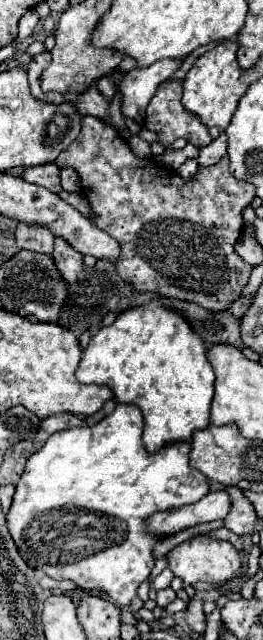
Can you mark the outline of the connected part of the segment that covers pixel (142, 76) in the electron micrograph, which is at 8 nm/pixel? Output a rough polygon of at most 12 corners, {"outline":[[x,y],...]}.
{"outline":[[184,58],[130,70],[118,84],[122,114],[142,122],[158,84]]}

